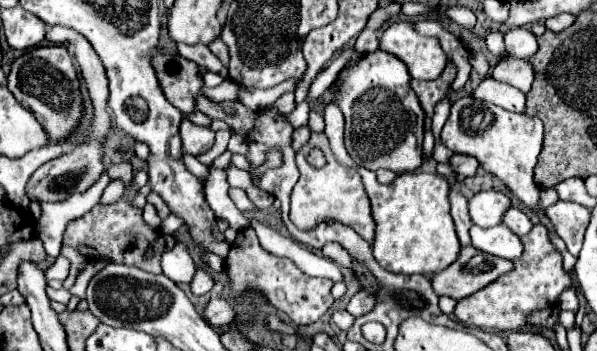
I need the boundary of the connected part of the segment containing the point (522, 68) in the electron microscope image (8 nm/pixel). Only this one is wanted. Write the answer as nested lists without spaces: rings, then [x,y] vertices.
[[[510,56],[496,64],[496,68],[492,70],[492,76],[496,76],[496,80],[500,82],[520,88],[522,92],[530,92],[530,86],[534,80],[534,68],[530,60],[520,60]]]

